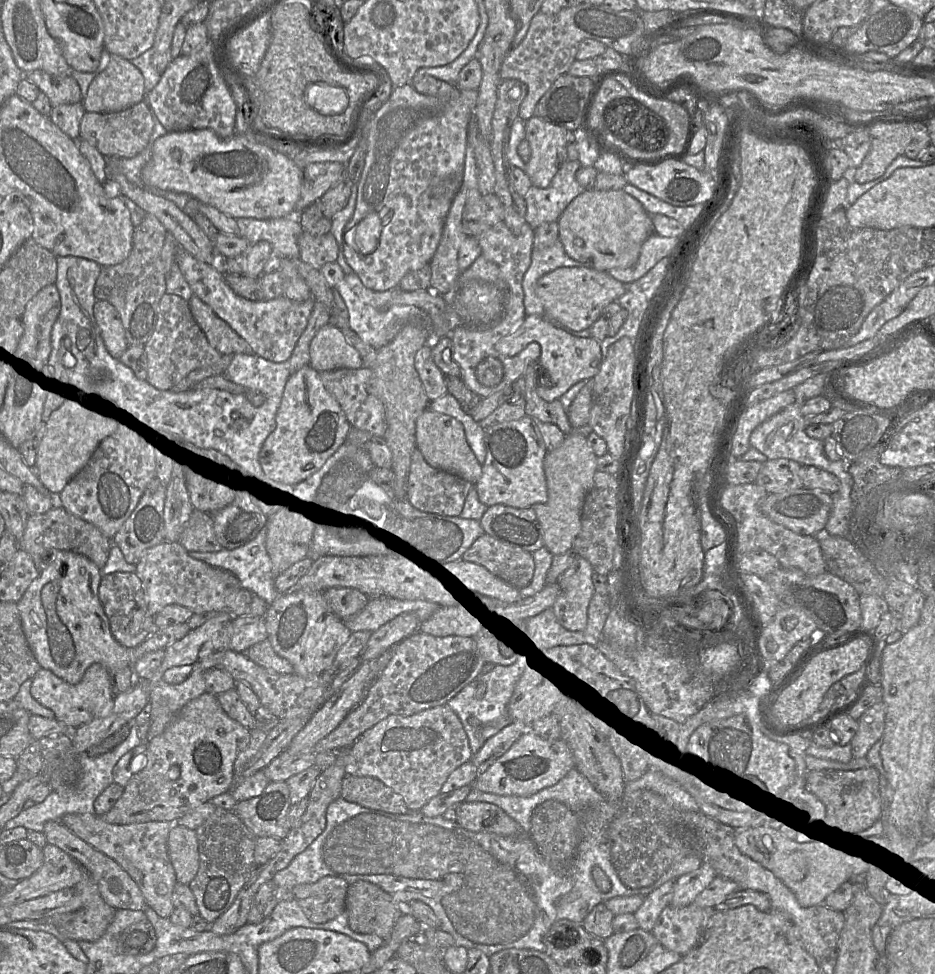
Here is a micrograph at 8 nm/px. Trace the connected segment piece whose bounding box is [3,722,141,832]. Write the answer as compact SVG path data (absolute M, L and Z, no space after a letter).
M129 722L128 724L130 726L128 737L112 751L95 758L89 757L85 752L78 754L78 761L81 766L81 777L73 790L66 792L52 790L43 802L22 810L16 817L9 820L3 830L24 827L30 831L43 832L44 825L48 821L60 821L66 814L94 814L94 802L96 798L110 784L114 783L112 773L116 763L125 753L141 744L134 722Z

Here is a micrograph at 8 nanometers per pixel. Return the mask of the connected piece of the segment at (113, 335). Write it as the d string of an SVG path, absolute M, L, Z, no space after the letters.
M97 300L94 317L107 350L119 358L128 347L119 313L110 302Z

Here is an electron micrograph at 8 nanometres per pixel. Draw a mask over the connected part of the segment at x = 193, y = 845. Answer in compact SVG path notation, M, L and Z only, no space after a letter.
M174 824L169 831L167 849L177 882L188 885L199 869L198 841L195 830Z

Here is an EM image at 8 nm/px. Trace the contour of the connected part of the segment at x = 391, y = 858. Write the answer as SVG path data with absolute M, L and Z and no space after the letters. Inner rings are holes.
M572 768L555 785L531 796L497 795L473 787L466 801L487 802L500 807L521 826L523 834L507 837L473 832L442 816L427 817L420 811L391 814L365 808L339 797L327 808L325 830L285 869L277 872L272 880L283 889L315 883L326 876L342 878L349 885L358 880L371 882L390 894L403 908L403 914L409 914L407 904L413 900L426 903L440 920L440 929L454 938L456 946L478 949L488 957L509 948L546 952L543 937L554 922L568 919L582 923L596 905L604 904L614 897L634 895L634 890L641 889L624 885L610 860L609 825L622 808L621 801L607 801L576 768ZM547 800L567 805L579 819L580 842L569 873L553 869L530 837L532 812Z

